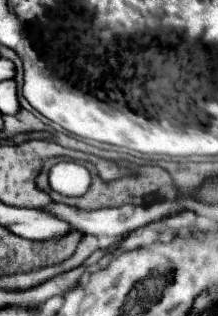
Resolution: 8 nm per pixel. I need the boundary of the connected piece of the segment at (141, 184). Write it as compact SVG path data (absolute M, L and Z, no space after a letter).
M53 157L53 159L47 159L47 161L43 163L41 173L39 173L37 179L35 179L35 181L37 181L37 187L39 187L41 191L49 193L51 199L53 199L55 203L65 203L65 205L73 205L73 207L91 211L91 209L101 209L101 207L121 207L121 205L125 205L125 203L131 203L131 205L137 203L137 205L141 205L143 201L153 199L155 193L157 193L157 197L161 197L161 199L175 199L175 197L177 197L177 189L171 185L169 173L167 173L165 169L161 169L161 167L137 167L137 165L129 165L129 167L133 167L133 169L137 171L137 177L117 179L117 181L113 181L113 183L103 183L103 181L99 179L99 175L97 175L97 169L95 169L91 163L85 163L85 167L89 169L91 179L93 179L93 181L91 181L91 187L89 187L89 193L85 193L85 195L81 195L81 197L65 197L65 195L55 193L55 191L49 187L49 181L47 181L49 169L51 169L55 163L63 161L63 159L65 159L65 157Z

